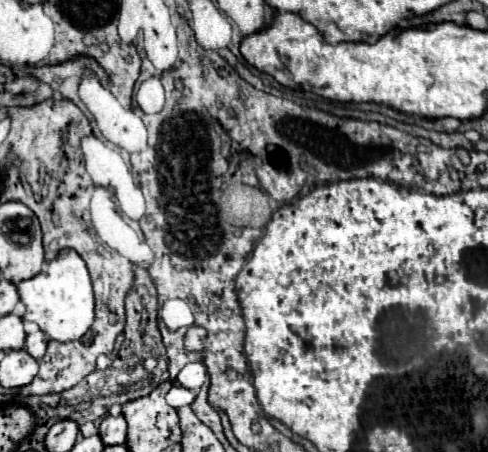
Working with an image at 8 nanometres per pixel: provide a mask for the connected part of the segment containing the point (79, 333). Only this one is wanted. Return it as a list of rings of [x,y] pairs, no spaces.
[[[62,250],[58,258],[48,262],[40,274],[18,284],[18,296],[26,306],[22,320],[36,322],[40,330],[56,342],[72,342],[82,338],[94,322],[94,294],[88,268],[74,250]]]

